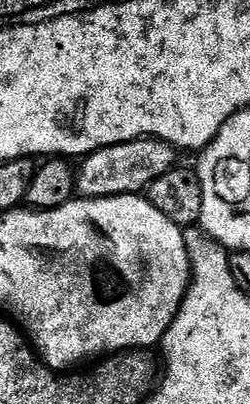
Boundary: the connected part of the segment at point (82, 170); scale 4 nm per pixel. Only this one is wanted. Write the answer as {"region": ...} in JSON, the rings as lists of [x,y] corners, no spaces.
{"region":[[[142,137],[139,141],[129,141],[97,149],[77,166],[77,192],[86,199],[118,197],[122,193],[141,194],[143,191],[149,190],[150,184],[156,179],[160,179],[160,175],[175,168],[174,156],[176,156],[174,146],[166,141],[160,141],[156,137]]]}

